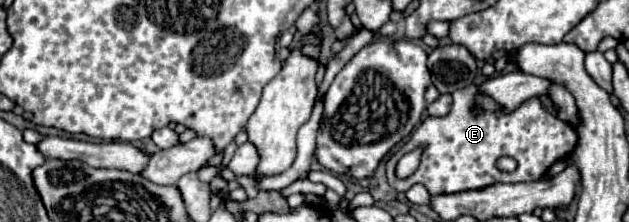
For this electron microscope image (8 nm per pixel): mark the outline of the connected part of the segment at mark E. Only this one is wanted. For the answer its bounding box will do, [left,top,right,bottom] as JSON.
[386,85,578,195]

